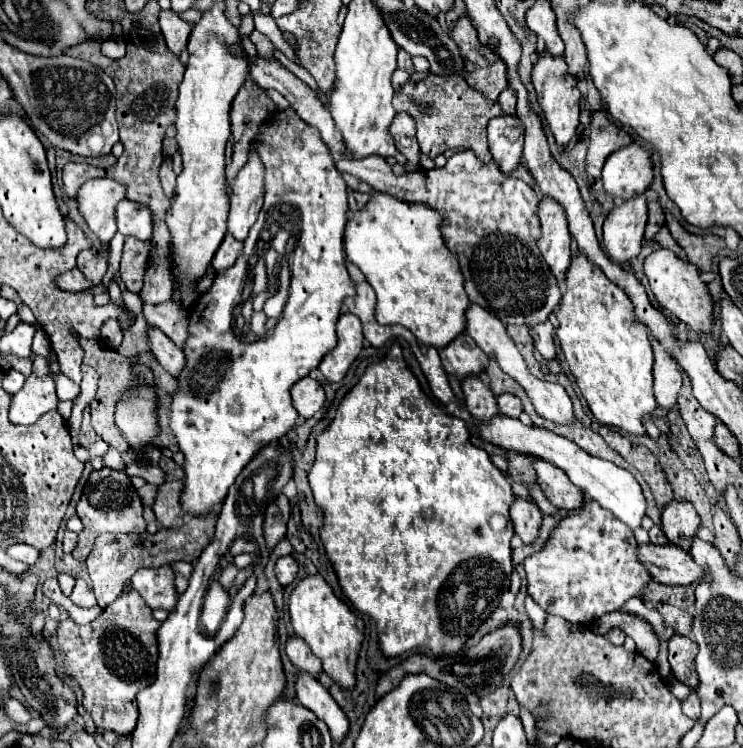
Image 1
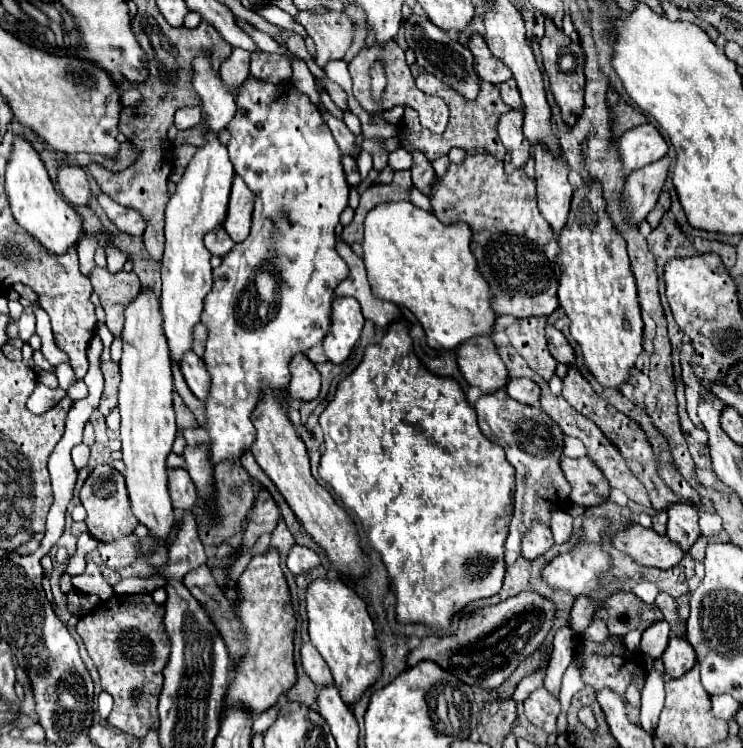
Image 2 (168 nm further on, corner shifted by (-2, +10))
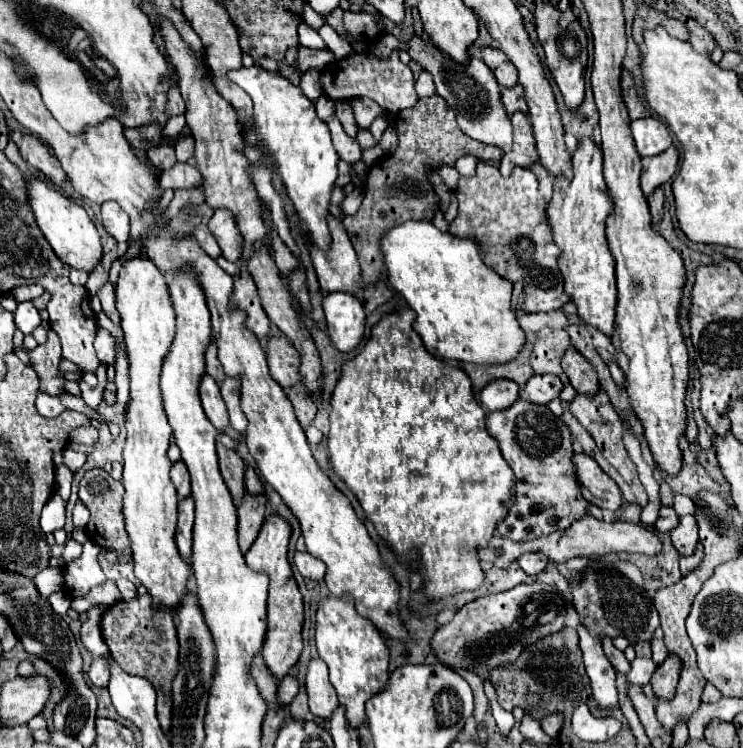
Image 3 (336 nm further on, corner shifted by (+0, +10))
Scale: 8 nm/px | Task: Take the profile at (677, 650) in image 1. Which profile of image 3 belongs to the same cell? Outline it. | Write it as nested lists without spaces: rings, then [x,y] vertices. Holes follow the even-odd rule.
[[[670,654],[658,666],[658,670],[652,674],[652,680],[650,680],[656,698],[664,698],[664,700],[672,700],[674,698],[678,676],[680,676],[680,668],[682,668],[682,664],[678,662],[678,658],[674,658],[674,654]]]

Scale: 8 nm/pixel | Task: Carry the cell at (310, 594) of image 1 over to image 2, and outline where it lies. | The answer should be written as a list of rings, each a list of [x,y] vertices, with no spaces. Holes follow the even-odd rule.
[[[316,578],[306,588],[308,610],[308,634],[314,648],[322,654],[334,676],[342,700],[350,706],[360,694],[376,682],[382,670],[380,650],[374,636],[374,622],[366,610],[366,602],[344,582]]]

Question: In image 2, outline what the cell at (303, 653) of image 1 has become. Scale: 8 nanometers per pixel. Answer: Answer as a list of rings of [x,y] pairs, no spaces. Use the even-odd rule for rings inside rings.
[[[310,642],[302,644],[300,658],[302,658],[302,666],[304,666],[306,674],[312,678],[312,682],[316,686],[328,686],[328,684],[332,684],[330,668],[326,666],[324,658],[318,654],[318,650]]]

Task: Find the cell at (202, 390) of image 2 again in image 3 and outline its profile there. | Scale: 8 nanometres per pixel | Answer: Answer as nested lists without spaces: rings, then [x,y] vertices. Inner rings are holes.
[[[208,374],[202,376],[200,398],[202,398],[202,406],[204,406],[204,412],[206,412],[208,420],[222,434],[226,430],[226,426],[228,426],[228,410],[226,410],[226,404],[222,400],[222,396],[220,396],[218,384]]]

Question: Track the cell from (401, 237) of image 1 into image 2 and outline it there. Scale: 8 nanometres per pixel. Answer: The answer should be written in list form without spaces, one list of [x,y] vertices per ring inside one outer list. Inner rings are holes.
[[[384,202],[374,206],[364,220],[364,264],[372,294],[398,306],[406,306],[426,332],[426,342],[434,350],[454,350],[468,338],[490,334],[494,312],[490,308],[488,284],[476,270],[476,260],[470,252],[470,228],[466,222],[444,224],[432,212],[414,206],[412,202]]]

